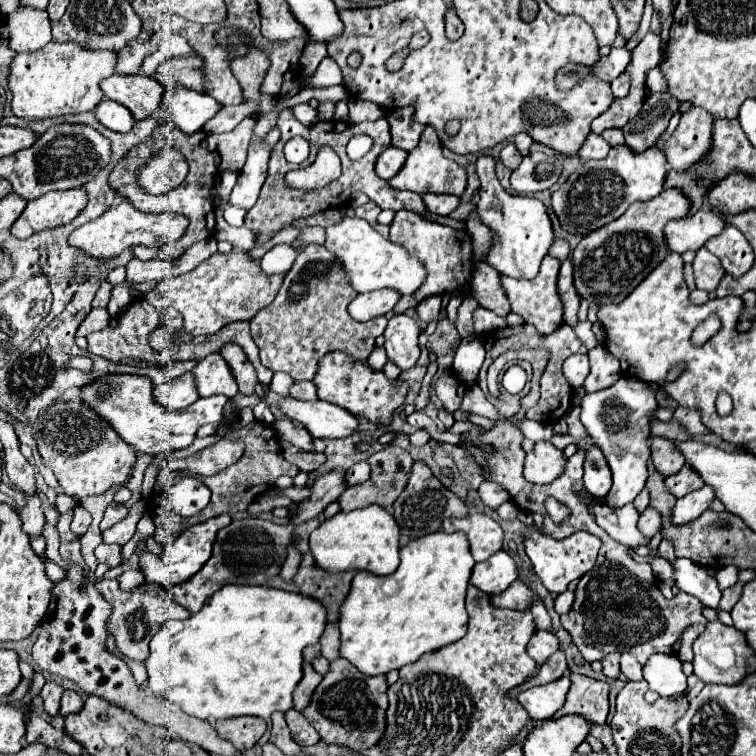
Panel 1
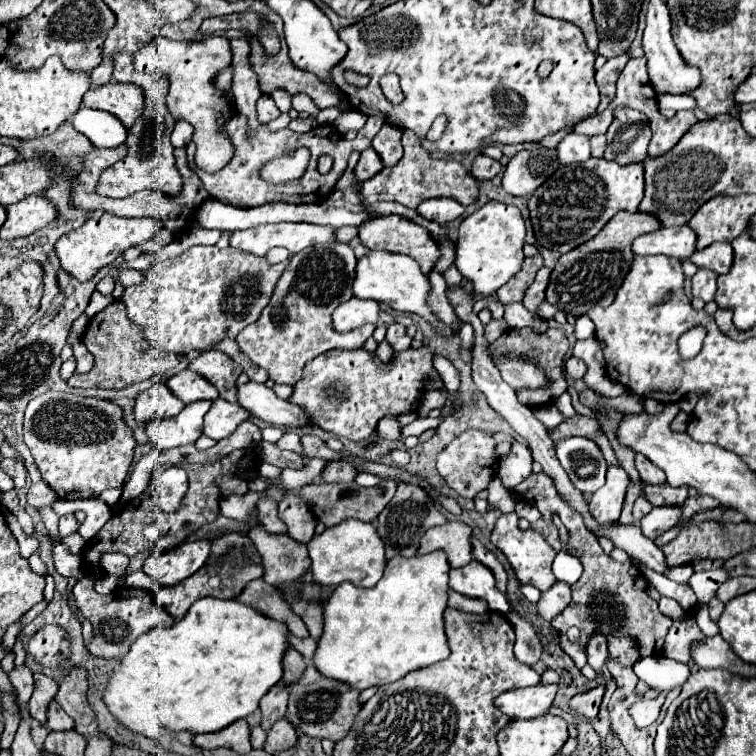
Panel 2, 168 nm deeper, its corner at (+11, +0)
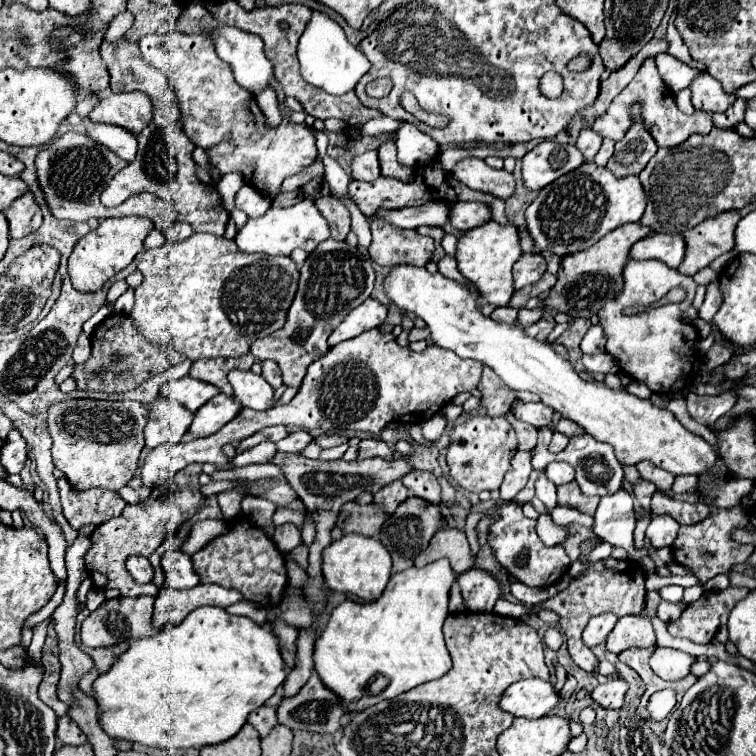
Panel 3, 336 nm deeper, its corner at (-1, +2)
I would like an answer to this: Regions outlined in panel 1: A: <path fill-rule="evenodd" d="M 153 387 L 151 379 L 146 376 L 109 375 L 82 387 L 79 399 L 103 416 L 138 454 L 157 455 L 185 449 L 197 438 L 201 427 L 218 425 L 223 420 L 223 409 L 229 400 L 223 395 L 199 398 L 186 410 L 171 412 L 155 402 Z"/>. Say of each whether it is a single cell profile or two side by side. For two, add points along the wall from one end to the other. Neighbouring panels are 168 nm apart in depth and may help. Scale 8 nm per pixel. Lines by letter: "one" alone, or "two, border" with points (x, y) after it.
A: one

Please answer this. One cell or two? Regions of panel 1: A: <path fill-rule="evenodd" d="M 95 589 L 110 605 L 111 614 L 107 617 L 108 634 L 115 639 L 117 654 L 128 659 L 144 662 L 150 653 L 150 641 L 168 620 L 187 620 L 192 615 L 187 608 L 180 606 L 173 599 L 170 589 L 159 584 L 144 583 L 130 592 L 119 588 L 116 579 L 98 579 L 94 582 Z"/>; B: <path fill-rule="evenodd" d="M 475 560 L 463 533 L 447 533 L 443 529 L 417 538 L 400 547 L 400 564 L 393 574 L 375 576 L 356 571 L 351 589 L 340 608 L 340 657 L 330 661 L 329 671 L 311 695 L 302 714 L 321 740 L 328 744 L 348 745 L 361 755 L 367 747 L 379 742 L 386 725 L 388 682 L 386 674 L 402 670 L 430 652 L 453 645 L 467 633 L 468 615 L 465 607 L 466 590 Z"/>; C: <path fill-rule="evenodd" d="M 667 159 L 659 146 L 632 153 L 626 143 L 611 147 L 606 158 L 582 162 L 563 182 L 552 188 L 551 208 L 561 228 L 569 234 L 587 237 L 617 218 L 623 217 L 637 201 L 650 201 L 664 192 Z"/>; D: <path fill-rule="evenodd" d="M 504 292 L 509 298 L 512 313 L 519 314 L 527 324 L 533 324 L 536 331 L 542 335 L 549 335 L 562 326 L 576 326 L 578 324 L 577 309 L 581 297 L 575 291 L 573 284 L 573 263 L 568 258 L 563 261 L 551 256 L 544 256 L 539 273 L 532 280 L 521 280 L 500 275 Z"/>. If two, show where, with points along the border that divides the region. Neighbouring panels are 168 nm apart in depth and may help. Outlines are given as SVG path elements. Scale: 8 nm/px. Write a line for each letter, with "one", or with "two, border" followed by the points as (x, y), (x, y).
A: one
B: two, border (340, 657), (346, 659), (360, 673), (384, 675)
C: one
D: two, border (560, 261), (556, 275), (556, 294), (562, 305), (562, 321), (564, 323)

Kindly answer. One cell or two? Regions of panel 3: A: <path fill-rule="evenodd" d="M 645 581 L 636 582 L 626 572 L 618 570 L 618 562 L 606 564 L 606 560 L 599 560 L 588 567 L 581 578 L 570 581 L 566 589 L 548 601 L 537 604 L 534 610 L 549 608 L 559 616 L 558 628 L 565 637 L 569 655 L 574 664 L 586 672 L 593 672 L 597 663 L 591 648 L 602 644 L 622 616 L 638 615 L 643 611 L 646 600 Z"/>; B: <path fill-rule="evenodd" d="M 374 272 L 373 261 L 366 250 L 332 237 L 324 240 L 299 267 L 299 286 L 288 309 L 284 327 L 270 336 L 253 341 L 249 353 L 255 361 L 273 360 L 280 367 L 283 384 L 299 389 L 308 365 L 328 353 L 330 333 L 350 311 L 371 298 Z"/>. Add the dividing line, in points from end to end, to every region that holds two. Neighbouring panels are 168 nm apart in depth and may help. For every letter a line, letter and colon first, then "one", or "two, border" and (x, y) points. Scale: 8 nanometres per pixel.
A: two, border (618, 617), (604, 612), (587, 622), (582, 631), (582, 641), (590, 648)
B: one

